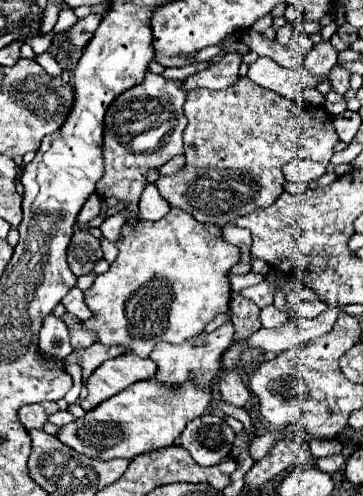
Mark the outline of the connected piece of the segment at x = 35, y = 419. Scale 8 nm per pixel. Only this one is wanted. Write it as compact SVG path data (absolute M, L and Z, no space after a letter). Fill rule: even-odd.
M43 402L43 404L29 404L29 406L23 406L19 410L19 420L21 424L31 430L31 428L37 428L41 430L43 424L47 422L47 416L57 412L59 406L55 402Z

